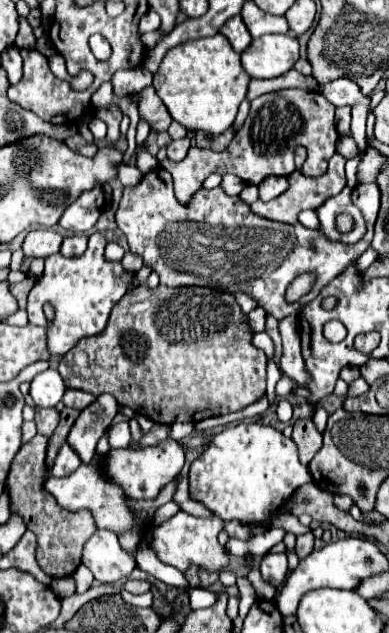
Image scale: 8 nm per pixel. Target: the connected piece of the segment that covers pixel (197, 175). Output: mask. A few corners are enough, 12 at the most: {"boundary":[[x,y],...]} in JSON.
{"boundary":[[302,89],[260,95],[224,153],[164,159],[186,205],[212,173],[248,185],[296,169],[324,175],[334,105]]}

